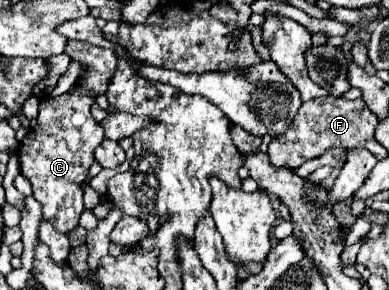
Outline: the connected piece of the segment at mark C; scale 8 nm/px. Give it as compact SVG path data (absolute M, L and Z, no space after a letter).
M67 41L65 55L69 55L71 61L79 61L81 65L77 83L63 95L41 99L37 125L27 131L17 147L21 175L29 179L33 197L42 205L43 218L55 223L61 233L75 229L79 215L85 209L81 183L93 165L95 147L105 139L103 127L91 117L89 109L95 103L95 97L107 91L107 83L117 69L117 57L111 49L87 45L85 41Z

